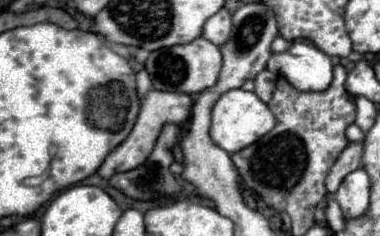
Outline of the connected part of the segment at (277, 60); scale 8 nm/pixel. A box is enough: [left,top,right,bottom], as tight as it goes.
[267,42,333,92]

